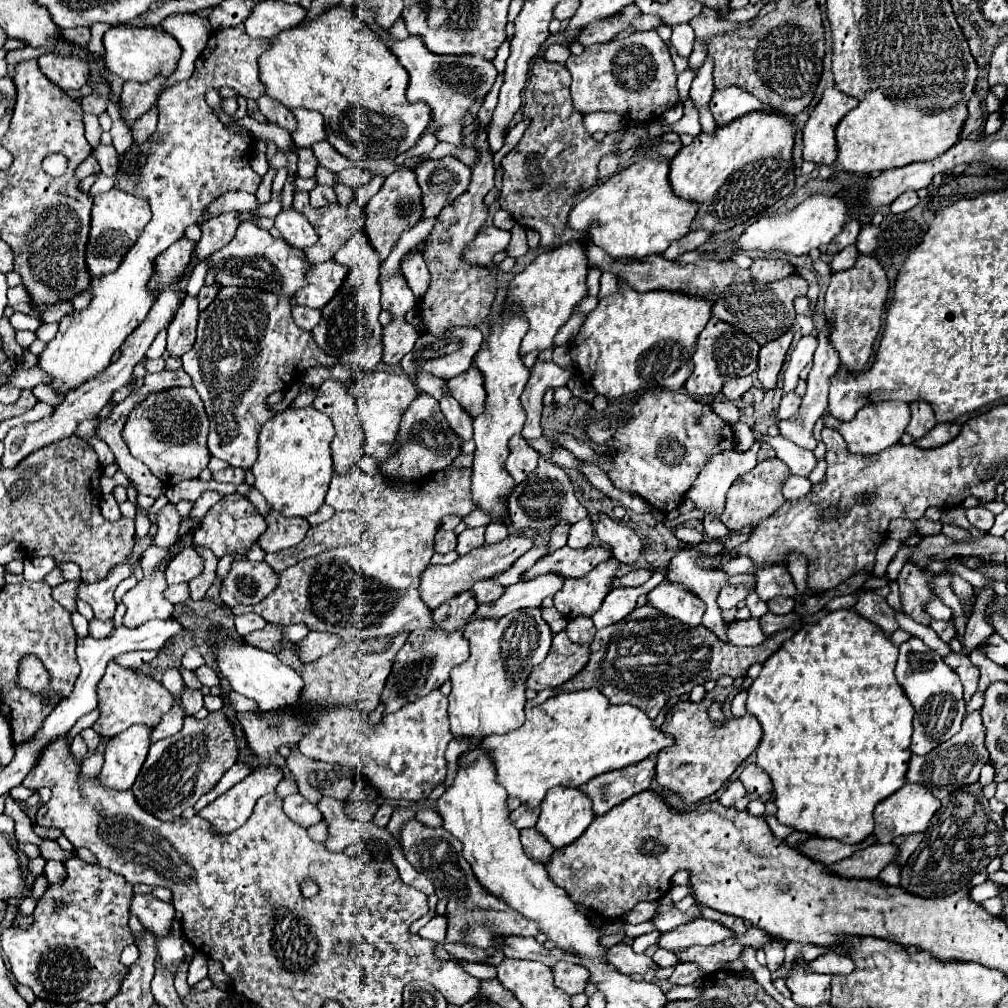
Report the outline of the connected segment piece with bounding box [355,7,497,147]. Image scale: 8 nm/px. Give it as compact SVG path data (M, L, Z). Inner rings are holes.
M355 7L357 19L361 19L365 25L369 25L387 45L391 45L391 51L397 55L399 63L409 73L409 87L407 87L407 101L417 103L423 101L431 109L431 125L429 129L435 133L437 141L447 141L455 147L463 147L463 129L465 129L465 115L469 115L471 105L477 99L483 99L497 77L495 65L481 57L481 55L437 55L431 53L421 39L411 35L405 41L391 43L389 35L385 31L379 31L373 23L371 11L361 11L361 7Z

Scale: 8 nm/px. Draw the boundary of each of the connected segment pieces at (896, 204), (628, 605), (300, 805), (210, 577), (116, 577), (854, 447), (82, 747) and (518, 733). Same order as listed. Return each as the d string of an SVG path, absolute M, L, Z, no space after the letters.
M907 191L907 193L899 195L899 197L891 203L891 211L893 211L893 213L903 213L903 211L913 209L917 203L919 203L917 193L915 193L915 191Z
M659 569L647 583L643 583L639 587L615 587L615 589L611 589L607 593L607 597L603 599L599 611L591 617L595 623L595 629L609 627L609 625L621 621L623 617L627 617L635 609L637 597L649 593L655 585L661 583L661 571L663 569Z
M299 791L283 799L283 811L291 821L303 827L311 827L323 819L321 811L313 803L309 803Z
M195 547L197 549L197 553L205 559L205 571L199 575L199 577L195 577L193 581L189 581L189 587L191 587L191 599L193 601L199 601L199 599L203 599L205 597L205 593L207 593L207 589L211 587L211 583L215 581L215 567L217 567L217 557L213 555L213 551L211 549L207 549L207 547Z
M143 537L141 541L135 543L129 561L123 563L123 565L117 565L117 567L111 571L111 575L109 575L107 579L97 581L97 583L83 583L83 581L79 583L77 597L83 599L83 601L87 601L87 603L93 607L97 619L107 621L107 619L113 617L115 607L117 607L117 603L115 603L115 599L113 599L113 591L115 591L115 587L117 587L123 579L127 579L127 577L131 575L131 569L133 569L135 559L137 559L149 545L153 545L153 541L151 541L149 537Z
M881 401L875 405L865 405L857 411L857 415L847 421L841 423L841 427L837 429L843 439L847 441L849 451L853 453L879 453L895 443L899 443L899 437L905 433L905 427L909 423L909 405L901 403L901 401Z
M79 735L71 743L71 753L73 753L73 757L75 757L77 763L81 763L85 759L85 755L87 755L87 745L85 745L85 741Z
M583 689L583 691L573 691L573 693L561 693L557 697L547 699L541 705L525 709L525 723L519 729L503 733L503 735L487 735L473 751L467 751L459 757L459 765L465 769L471 763L475 763L479 757L489 757L495 767L497 783L505 787L507 795L517 797L527 809L533 809L533 807L537 809L551 787L585 785L589 779L601 773L639 763L651 753L659 753L661 749L669 745L673 745L673 739L653 729L651 719L641 709L633 705L611 705L609 699L601 695L601 691Z

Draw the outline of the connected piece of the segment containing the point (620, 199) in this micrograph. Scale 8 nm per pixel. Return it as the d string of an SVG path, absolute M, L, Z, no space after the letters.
M643 157L579 199L567 225L575 231L589 231L593 243L615 259L643 259L651 253L663 253L671 241L689 233L689 223L697 213L697 203L673 195L667 175L669 161Z

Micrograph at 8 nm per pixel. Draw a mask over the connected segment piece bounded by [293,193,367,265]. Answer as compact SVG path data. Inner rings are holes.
M295 193L293 207L295 207L297 211L301 211L301 213L307 217L307 221L311 221L313 229L315 229L317 235L319 235L319 241L317 241L313 247L305 249L307 261L315 265L315 263L331 261L333 255L335 255L335 251L337 251L353 233L357 233L357 231L363 227L363 221L365 221L365 207L367 207L367 205L359 199L359 193L355 193L353 199L351 199L351 203L349 203L347 207L343 207L343 205L339 205L339 203L335 201L335 203L327 205L327 207L315 209L315 207L309 205L309 195L307 195L307 193Z

